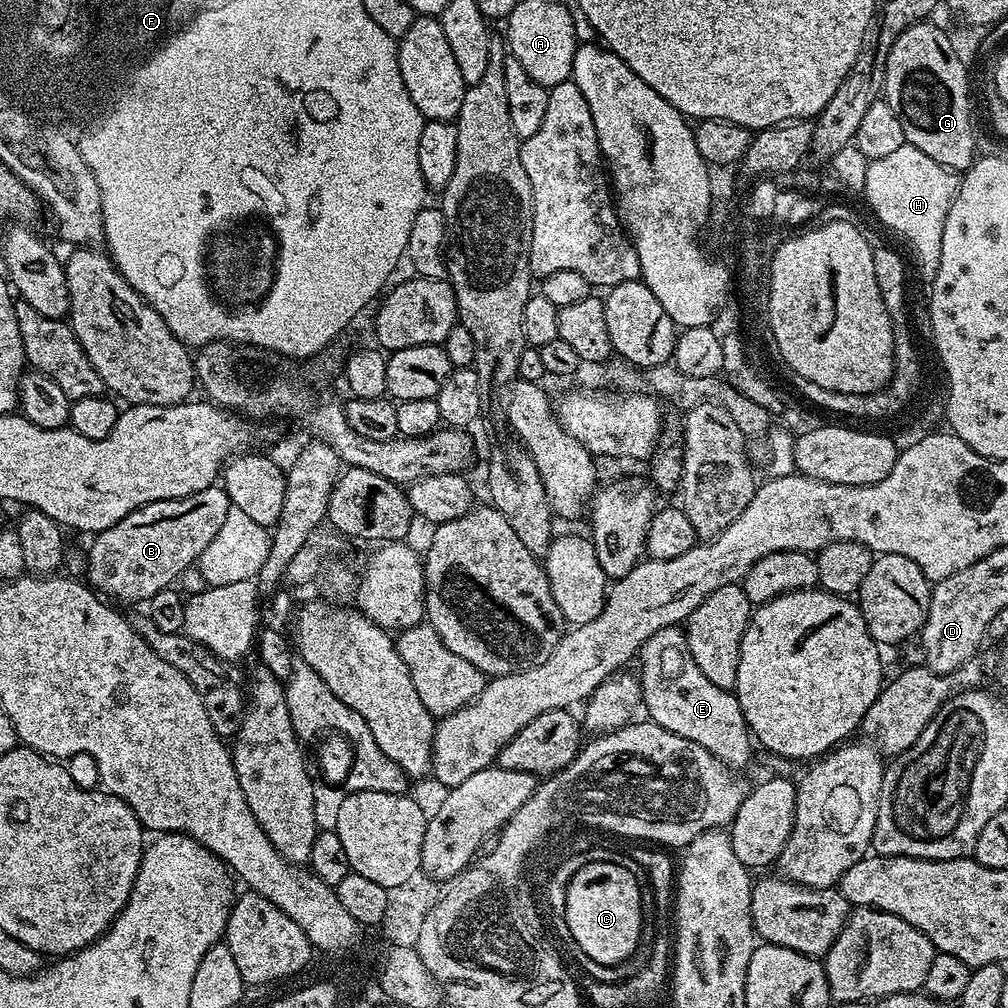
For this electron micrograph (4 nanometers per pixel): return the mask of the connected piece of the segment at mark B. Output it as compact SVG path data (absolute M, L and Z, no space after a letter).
M213 486L198 494L190 494L186 498L154 502L134 510L126 518L114 522L114 526L91 537L92 545L86 548L87 583L101 597L112 602L125 600L128 604L136 604L139 600L151 601L155 592L161 592L163 588L175 585L184 573L197 563L206 546L210 545L221 529L229 505L230 501L223 487Z

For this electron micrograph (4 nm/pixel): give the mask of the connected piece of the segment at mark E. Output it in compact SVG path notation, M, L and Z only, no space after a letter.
M683 627L658 630L640 647L638 664L639 660L638 678L644 694L642 708L647 719L682 738L690 738L690 742L698 742L698 746L710 750L710 754L714 754L729 768L744 770L740 768L746 767L752 760L754 737L748 730L748 723L742 714L742 706L738 706L738 698L729 689L714 686L714 682L710 682L710 678L706 678L706 674L702 674L702 670L698 670L694 658L690 655L690 646L684 637Z

